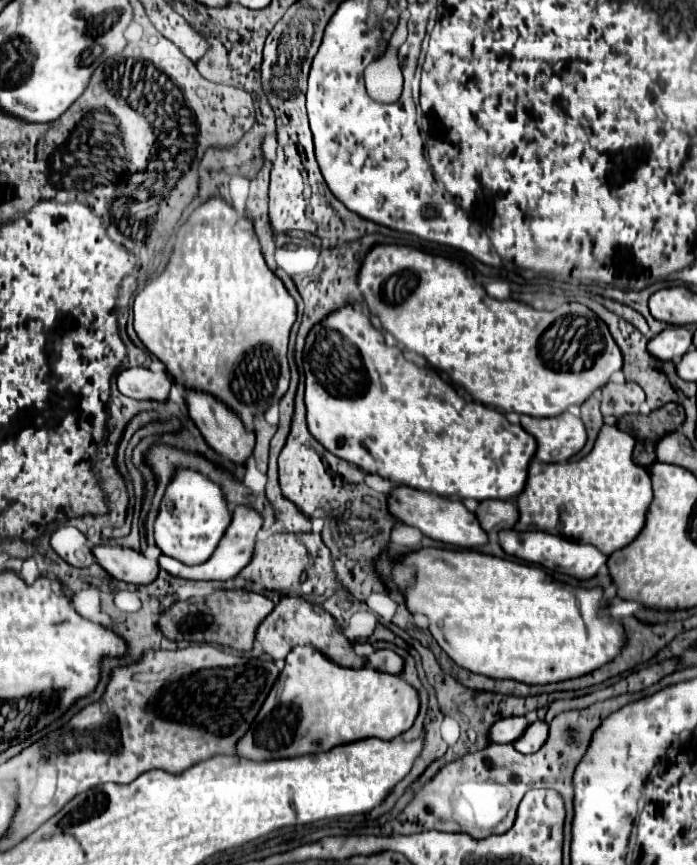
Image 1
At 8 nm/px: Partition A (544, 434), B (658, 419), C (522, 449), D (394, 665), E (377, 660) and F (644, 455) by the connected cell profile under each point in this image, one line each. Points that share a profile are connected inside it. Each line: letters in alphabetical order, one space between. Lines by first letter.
A
B F
C
D E

